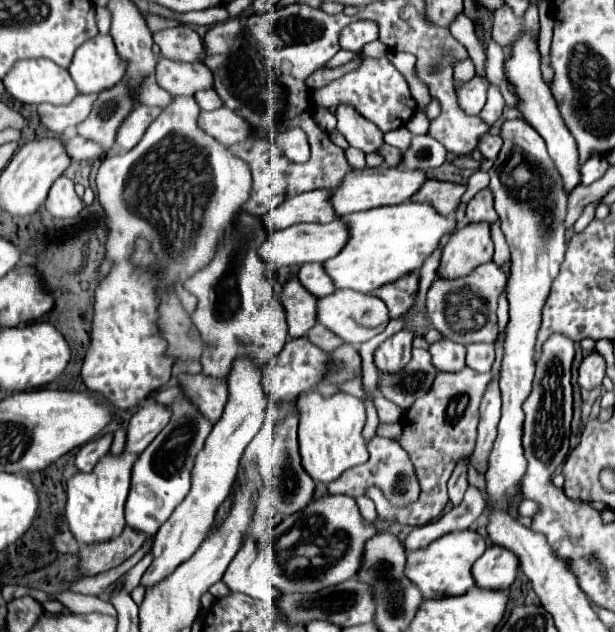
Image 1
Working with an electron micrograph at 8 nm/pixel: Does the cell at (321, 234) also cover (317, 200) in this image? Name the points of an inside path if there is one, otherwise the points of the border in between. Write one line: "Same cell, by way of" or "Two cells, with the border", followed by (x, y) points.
Two cells, with the border (271, 233), (286, 229), (287, 227), (295, 226), (299, 223), (330, 223), (331, 221), (334, 221), (338, 216)

